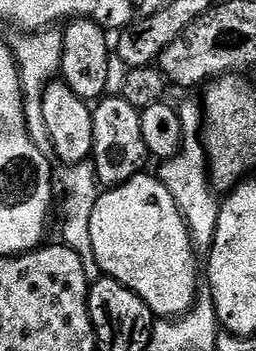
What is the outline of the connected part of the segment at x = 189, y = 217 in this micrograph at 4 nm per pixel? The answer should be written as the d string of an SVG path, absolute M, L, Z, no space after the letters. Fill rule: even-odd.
M197 98L186 99L177 104L180 125L182 126L182 144L180 149L161 164L156 171L156 177L172 193L172 201L180 209L184 221L190 230L190 240L195 248L208 249L214 240L216 225L218 224L219 196L210 185L210 173L206 170L206 144L203 139L204 112L202 104Z

